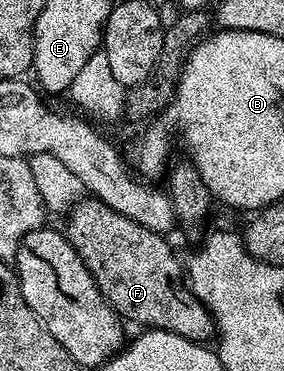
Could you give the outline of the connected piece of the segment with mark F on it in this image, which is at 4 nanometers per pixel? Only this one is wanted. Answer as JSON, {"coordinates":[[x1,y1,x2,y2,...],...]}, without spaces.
{"coordinates":[[95,197,81,198,67,212,66,218,70,245,80,254,86,269,90,269,94,281,99,285,102,297,115,309,121,320,129,324,141,323,139,326,144,329,178,333,178,337,186,337,195,343,207,344,208,338,216,335,211,313,192,294,192,288,186,282,185,264,176,256,175,249,167,243,169,240,165,236,155,235,150,229,138,225,138,221,124,217]]}

